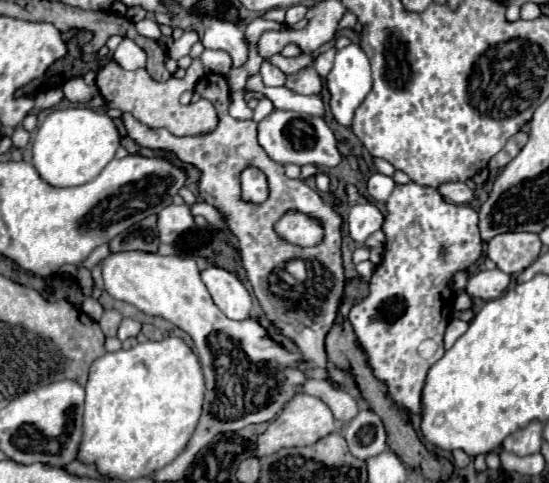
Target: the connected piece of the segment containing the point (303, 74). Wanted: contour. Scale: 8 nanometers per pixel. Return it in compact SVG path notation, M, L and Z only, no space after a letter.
M306 67L294 75L288 75L284 85L290 91L302 93L302 95L320 95L320 89L322 89L322 81L318 73L314 71L314 67Z

